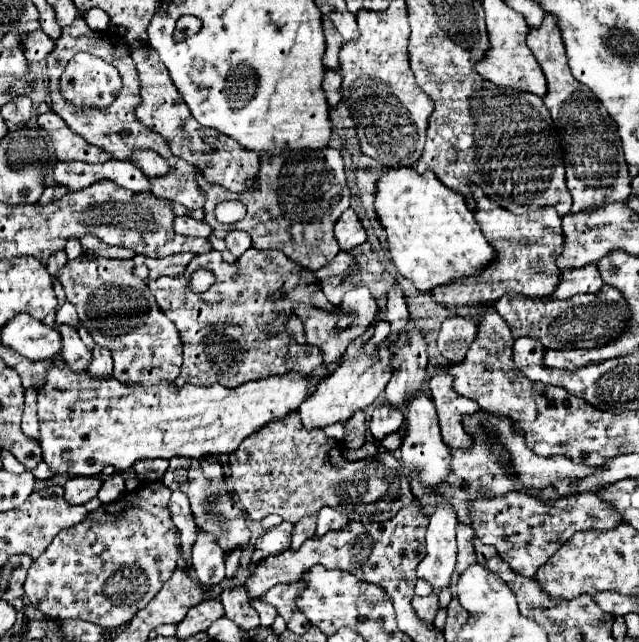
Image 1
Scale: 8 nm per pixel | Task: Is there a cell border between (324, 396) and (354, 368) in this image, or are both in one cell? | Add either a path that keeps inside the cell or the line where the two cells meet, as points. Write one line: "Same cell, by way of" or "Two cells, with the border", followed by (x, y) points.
Same cell, by way of (340, 378)

